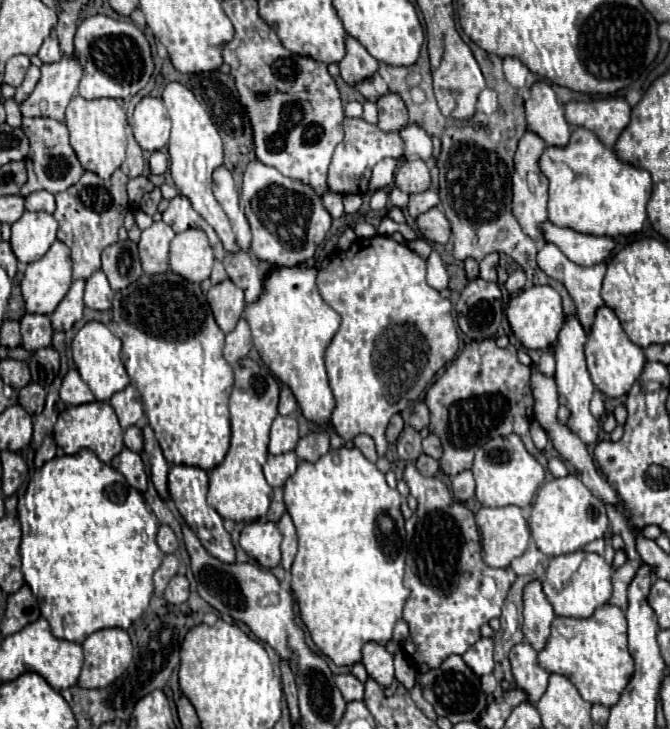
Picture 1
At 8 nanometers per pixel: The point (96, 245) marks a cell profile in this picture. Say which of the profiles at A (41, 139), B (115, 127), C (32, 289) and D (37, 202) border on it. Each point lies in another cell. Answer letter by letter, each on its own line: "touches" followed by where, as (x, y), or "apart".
A: touches (71, 185)
B: touches (102, 177)
C: touches (70, 255)
D: touches (54, 204)

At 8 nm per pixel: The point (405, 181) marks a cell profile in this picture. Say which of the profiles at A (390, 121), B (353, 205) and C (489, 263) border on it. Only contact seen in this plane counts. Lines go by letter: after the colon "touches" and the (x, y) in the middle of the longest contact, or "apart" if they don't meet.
A: apart
B: apart
C: apart

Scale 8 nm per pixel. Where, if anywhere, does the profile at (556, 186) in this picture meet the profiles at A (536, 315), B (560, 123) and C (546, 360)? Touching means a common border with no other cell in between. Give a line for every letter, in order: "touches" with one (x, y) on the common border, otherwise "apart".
A: apart
B: touches (567, 142)
C: apart

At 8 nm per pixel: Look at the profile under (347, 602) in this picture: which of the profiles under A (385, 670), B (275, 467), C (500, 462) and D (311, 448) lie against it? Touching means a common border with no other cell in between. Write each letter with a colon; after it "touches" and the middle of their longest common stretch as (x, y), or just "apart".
A: touches (366, 643)
B: touches (291, 475)
C: apart
D: touches (314, 461)

